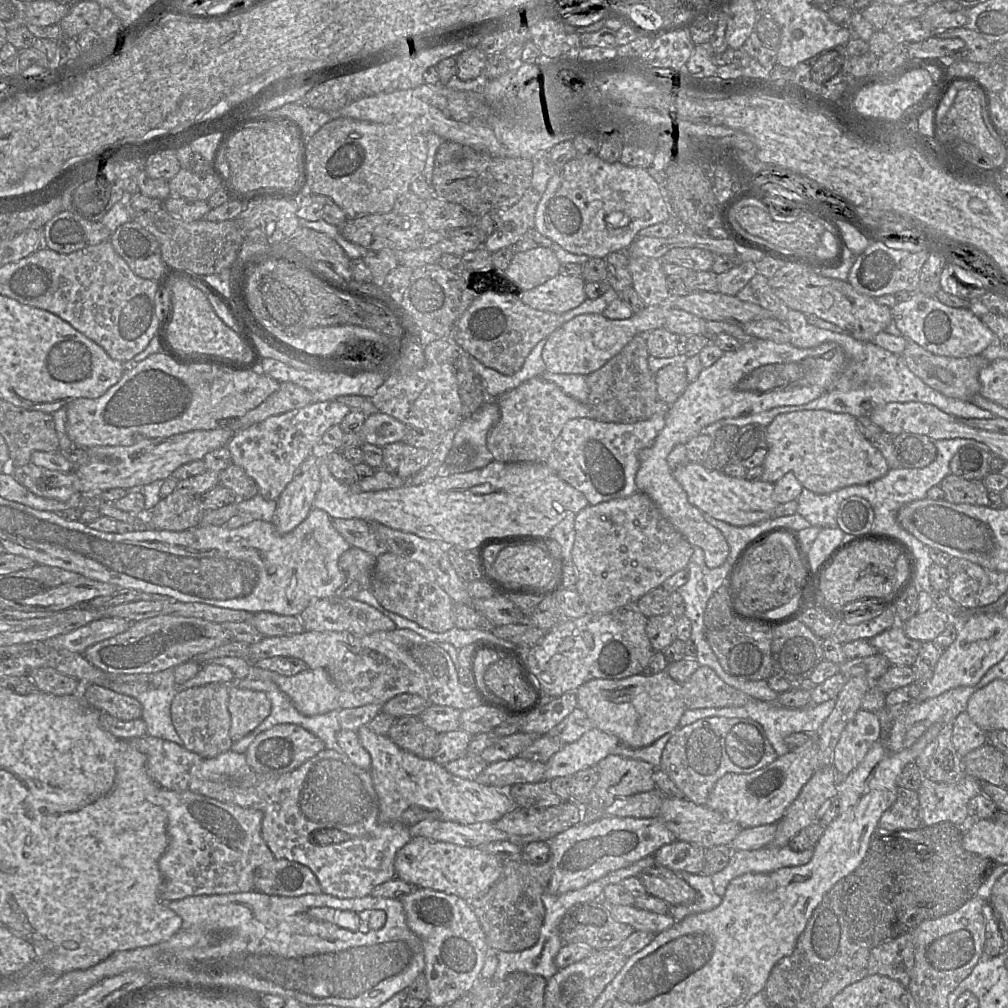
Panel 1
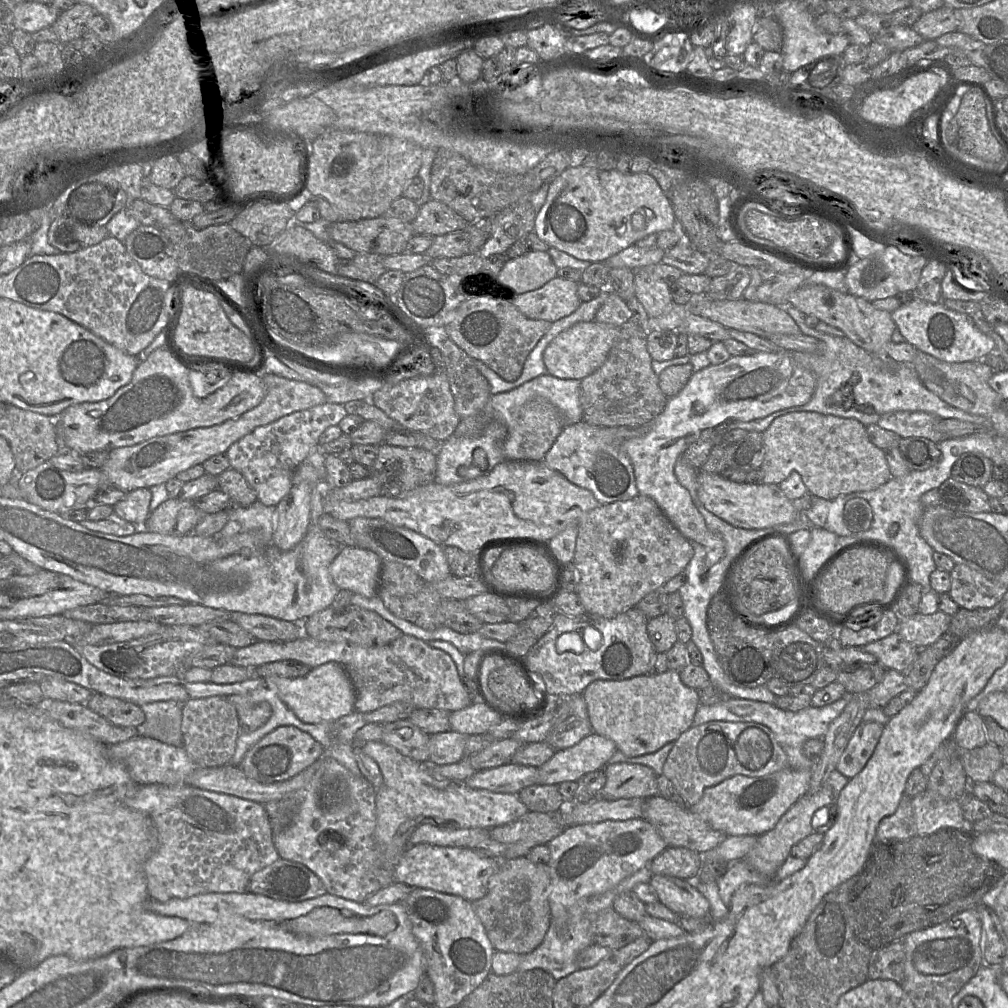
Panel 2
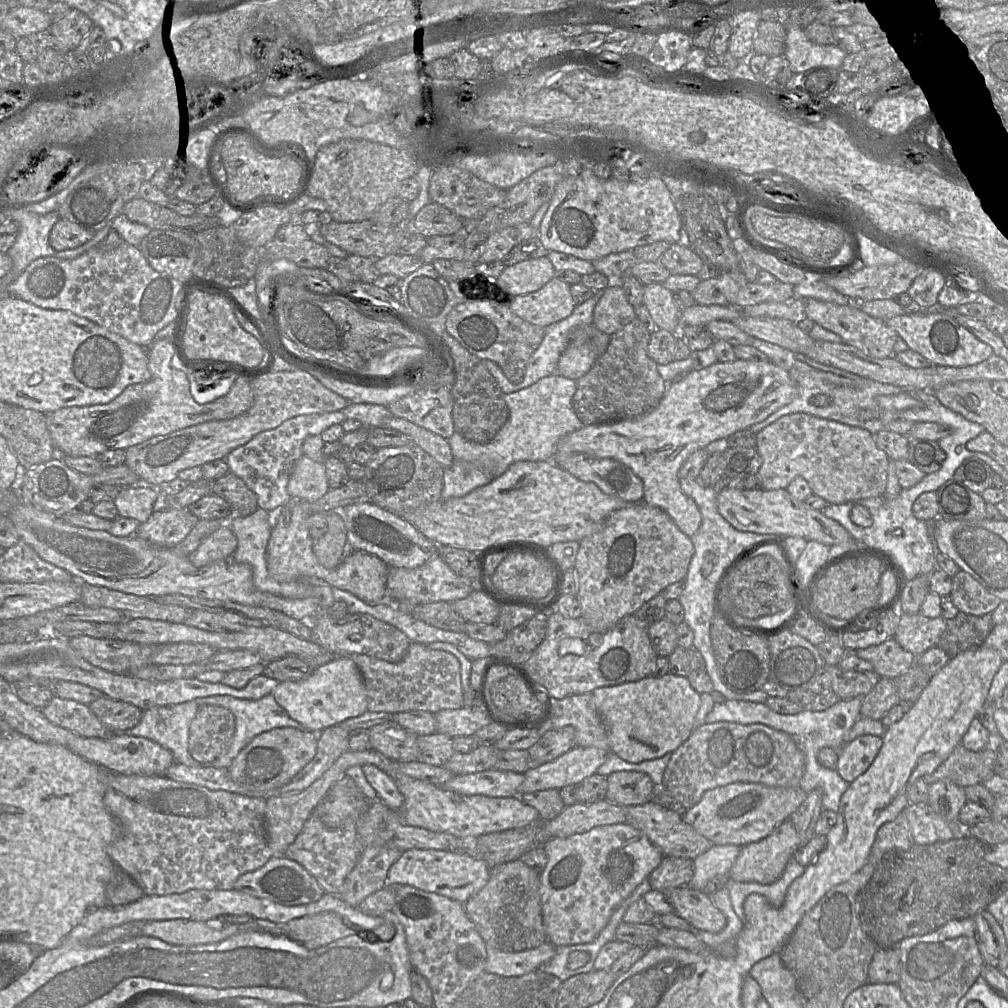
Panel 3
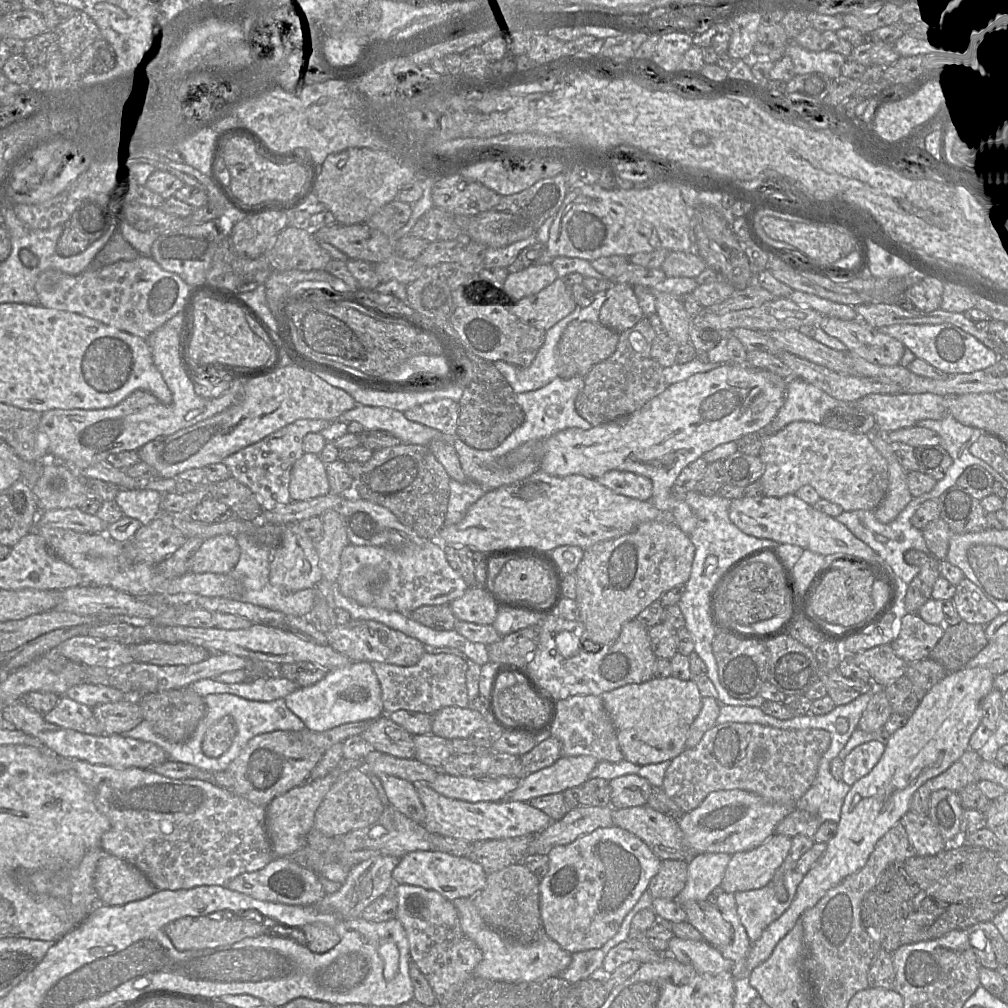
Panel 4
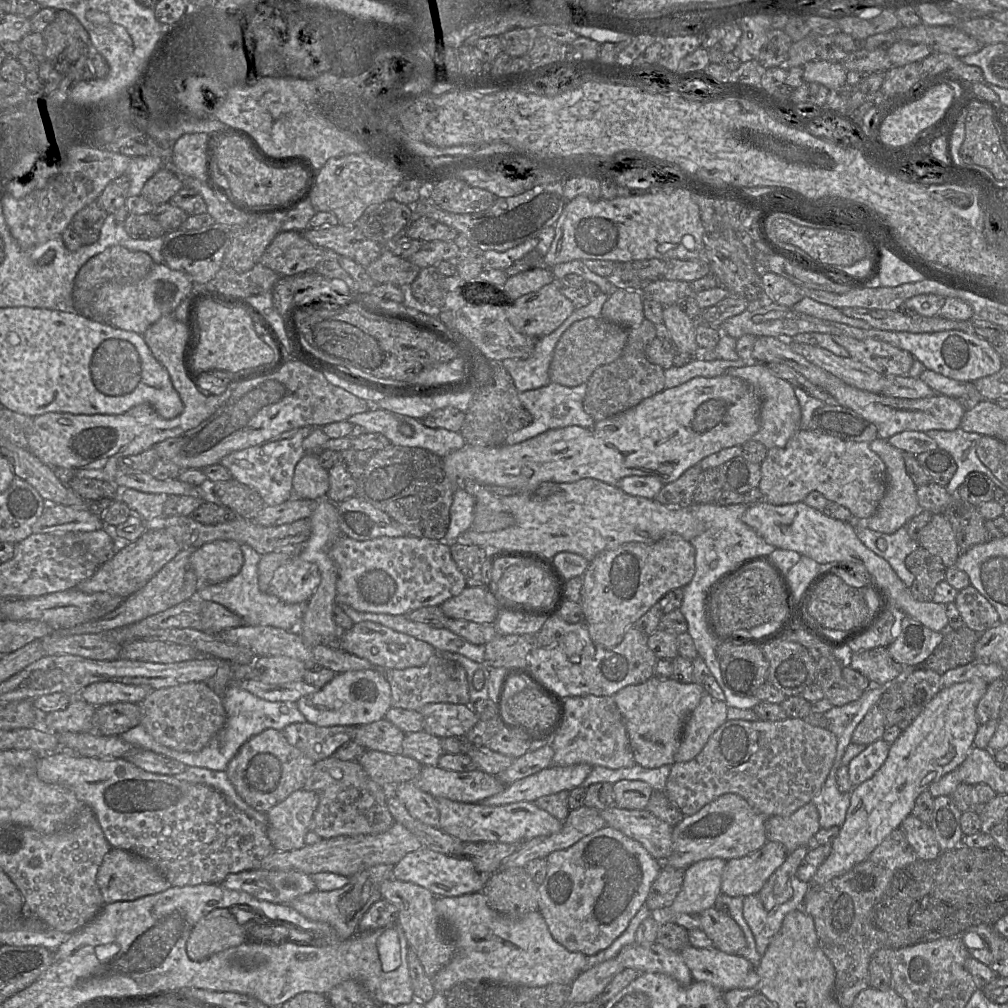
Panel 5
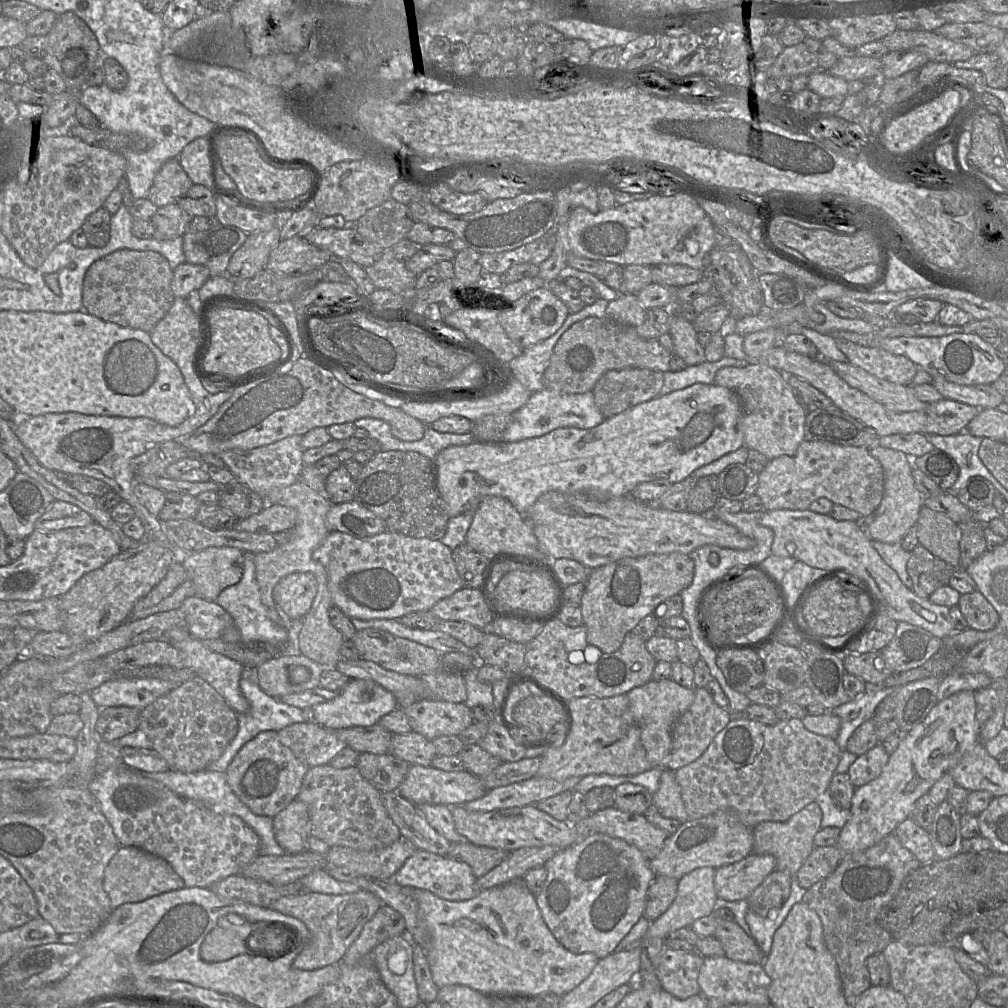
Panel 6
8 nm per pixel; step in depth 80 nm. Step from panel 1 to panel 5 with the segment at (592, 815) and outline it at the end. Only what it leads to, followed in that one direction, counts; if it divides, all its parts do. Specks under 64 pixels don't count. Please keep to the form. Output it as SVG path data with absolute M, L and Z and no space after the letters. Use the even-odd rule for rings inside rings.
M620 780L613 784L614 805L628 810L643 810L646 808L652 792L652 787L641 780Z

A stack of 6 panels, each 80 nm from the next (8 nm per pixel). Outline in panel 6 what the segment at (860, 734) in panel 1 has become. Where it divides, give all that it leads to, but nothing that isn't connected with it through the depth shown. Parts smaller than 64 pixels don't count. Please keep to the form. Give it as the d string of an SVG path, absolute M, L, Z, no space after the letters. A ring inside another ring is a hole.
M878 743L863 755L858 756L848 771L855 788L876 779L887 764L889 756L882 743Z

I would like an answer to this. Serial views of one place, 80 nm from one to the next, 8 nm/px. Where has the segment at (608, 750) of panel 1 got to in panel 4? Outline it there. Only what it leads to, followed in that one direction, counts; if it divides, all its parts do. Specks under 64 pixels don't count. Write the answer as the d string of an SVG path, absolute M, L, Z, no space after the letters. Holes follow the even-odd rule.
M589 755L562 756L551 766L520 779L517 788L509 793L505 799L529 802L535 797L564 792L569 788L582 786L589 779L590 773L598 763L597 758Z

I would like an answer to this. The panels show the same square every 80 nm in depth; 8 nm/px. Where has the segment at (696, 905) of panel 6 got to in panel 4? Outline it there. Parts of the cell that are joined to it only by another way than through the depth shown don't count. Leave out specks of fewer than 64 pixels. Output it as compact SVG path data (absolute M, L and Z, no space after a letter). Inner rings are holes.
M703 853L690 857L686 886L674 900L679 904L709 900L712 892L721 886L731 857L727 853Z

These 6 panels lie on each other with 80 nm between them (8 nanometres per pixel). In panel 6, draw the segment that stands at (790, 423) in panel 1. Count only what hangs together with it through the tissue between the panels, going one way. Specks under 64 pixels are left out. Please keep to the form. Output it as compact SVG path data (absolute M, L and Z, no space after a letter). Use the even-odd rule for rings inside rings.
M804 440L793 456L780 456L769 460L759 473L755 494L761 499L764 510L807 510L810 504L824 497L854 511L862 517L871 517L878 508L884 490L884 472L878 460L871 456L868 447L840 446L828 442Z

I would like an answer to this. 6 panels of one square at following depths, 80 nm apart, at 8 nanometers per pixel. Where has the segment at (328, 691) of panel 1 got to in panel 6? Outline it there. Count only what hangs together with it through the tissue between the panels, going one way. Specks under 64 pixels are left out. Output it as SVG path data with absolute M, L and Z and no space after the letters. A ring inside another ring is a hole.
M350 679L333 699L310 708L308 712L309 719L316 724L328 729L340 730L355 726L374 725L380 718L397 707L395 696L378 683L369 679Z

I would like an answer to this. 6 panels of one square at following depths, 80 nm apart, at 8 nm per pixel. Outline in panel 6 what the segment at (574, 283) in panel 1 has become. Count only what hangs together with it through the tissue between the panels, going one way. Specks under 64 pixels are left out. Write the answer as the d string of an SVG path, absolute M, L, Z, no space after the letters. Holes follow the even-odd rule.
M547 285L526 293L513 303L512 309L499 311L499 322L509 338L523 349L552 336L570 314L564 302Z

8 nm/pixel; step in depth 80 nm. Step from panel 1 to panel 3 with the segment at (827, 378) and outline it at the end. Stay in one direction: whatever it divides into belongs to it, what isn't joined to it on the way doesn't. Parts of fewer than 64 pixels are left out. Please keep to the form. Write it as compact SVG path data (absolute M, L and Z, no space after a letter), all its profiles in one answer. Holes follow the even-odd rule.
M737 359L734 362L717 362L701 370L691 370L667 384L666 392L658 406L642 417L585 426L568 434L558 444L552 461L561 463L572 454L584 454L623 463L643 482L642 502L663 510L682 533L691 537L699 529L702 517L694 500L680 488L678 471L682 464L693 452L706 448L711 442L727 439L738 431L763 422L789 404L797 394L798 387L790 373L770 360L757 362Z

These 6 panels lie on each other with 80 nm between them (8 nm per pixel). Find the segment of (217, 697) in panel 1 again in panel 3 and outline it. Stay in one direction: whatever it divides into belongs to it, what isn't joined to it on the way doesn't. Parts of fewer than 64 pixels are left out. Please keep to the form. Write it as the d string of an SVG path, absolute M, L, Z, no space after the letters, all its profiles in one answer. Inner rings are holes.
M203 705L189 728L189 752L203 765L225 755L236 732L233 713L221 706Z

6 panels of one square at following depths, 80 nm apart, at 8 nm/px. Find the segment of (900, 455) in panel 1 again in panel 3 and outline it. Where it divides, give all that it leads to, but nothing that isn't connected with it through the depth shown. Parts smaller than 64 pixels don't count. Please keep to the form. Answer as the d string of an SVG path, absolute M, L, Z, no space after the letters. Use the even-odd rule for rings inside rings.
M909 439L908 461L925 474L938 471L946 458L947 454L937 441Z

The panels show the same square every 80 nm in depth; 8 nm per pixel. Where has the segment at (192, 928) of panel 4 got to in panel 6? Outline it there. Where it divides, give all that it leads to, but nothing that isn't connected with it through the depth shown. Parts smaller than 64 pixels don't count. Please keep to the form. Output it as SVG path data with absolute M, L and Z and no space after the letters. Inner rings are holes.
M217 925L205 937L201 948L200 957L205 962L218 962L231 959L235 956L253 953L247 948L247 942L242 942L241 933L244 926L225 928Z

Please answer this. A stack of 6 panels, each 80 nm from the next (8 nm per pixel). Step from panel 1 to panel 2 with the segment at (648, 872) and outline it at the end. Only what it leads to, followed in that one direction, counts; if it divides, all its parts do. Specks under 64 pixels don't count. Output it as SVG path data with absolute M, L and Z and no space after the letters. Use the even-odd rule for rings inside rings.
M653 875L649 884L656 891L659 901L679 917L704 918L709 916L709 901L686 880L670 876Z

